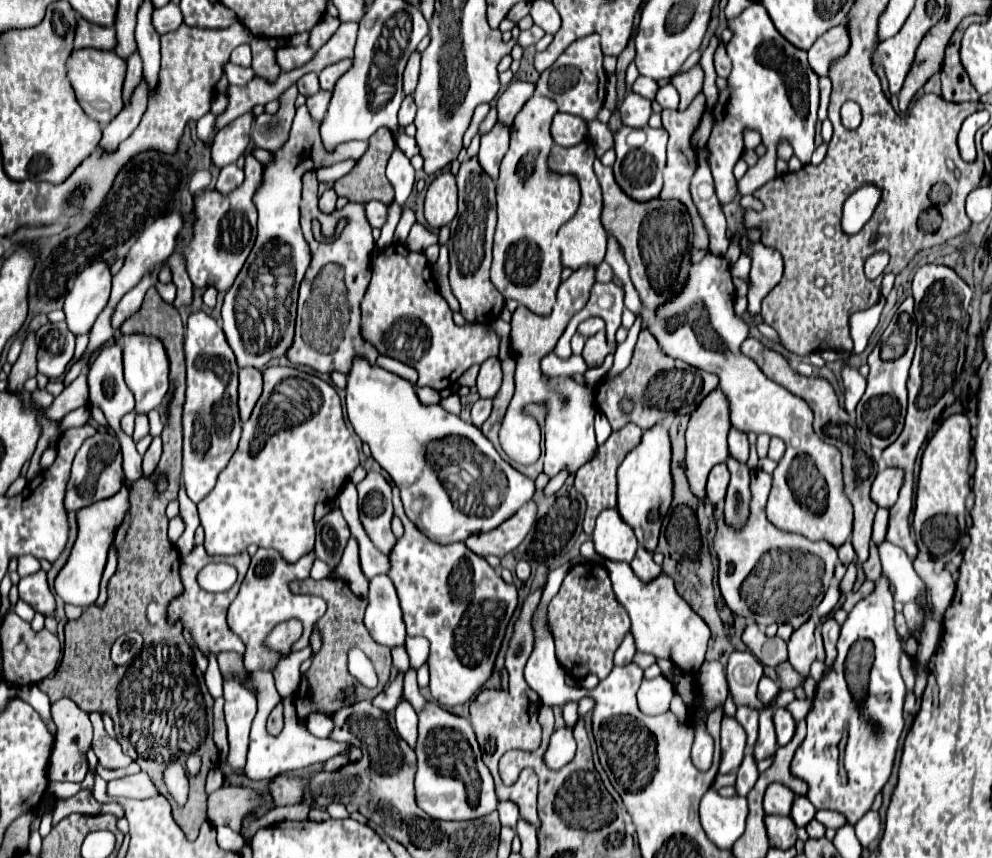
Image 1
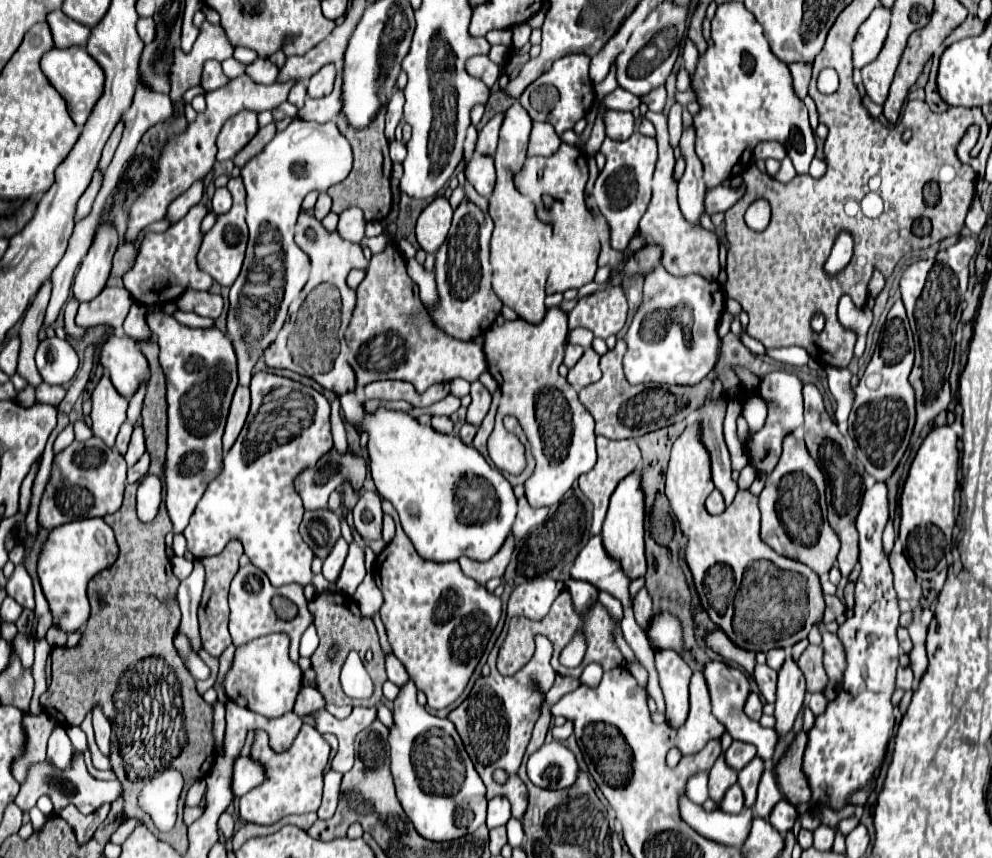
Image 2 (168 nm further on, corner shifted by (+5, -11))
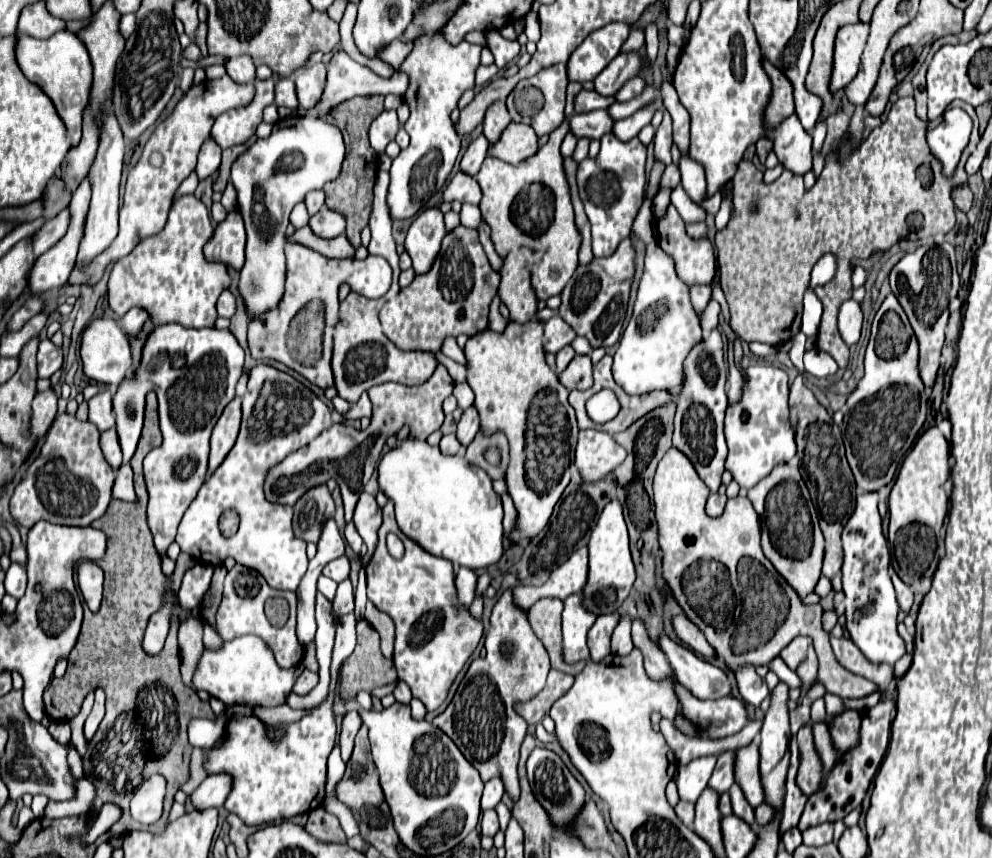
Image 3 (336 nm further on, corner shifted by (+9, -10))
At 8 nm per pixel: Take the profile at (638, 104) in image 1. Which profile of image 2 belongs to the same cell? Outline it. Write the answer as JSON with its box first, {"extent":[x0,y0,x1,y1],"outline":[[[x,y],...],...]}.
{"extent":[605,111,635,141],"outline":[[[607,111],[605,127],[607,127],[607,137],[615,141],[623,141],[629,139],[631,133],[635,133],[635,117],[633,113],[625,113],[625,111]]]}

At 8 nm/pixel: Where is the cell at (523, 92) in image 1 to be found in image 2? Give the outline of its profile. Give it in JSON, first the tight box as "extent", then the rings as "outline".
{"extent":[477,113,503,155],"outline":[[[497,113],[489,119],[489,123],[481,129],[479,141],[477,141],[477,151],[483,155],[493,155],[497,149],[499,141],[499,123],[503,123],[503,113]]]}

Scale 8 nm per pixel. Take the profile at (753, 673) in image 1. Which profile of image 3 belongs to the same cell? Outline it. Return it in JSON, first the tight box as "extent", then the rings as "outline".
{"extent":[657,634,731,700],"outline":[[[665,634],[659,636],[657,646],[661,646],[661,650],[665,652],[677,682],[683,684],[691,694],[695,694],[701,700],[705,698],[717,700],[729,696],[731,684],[727,674],[721,668],[697,658],[691,650],[673,642]]]}

